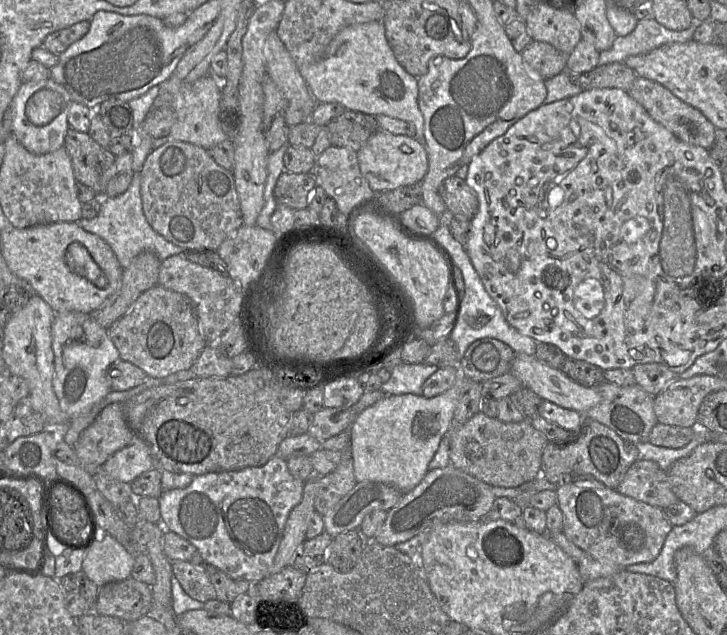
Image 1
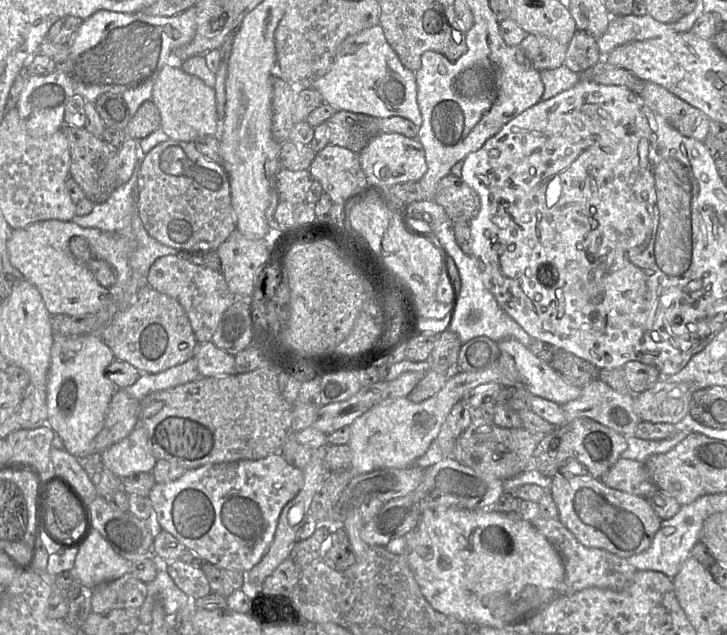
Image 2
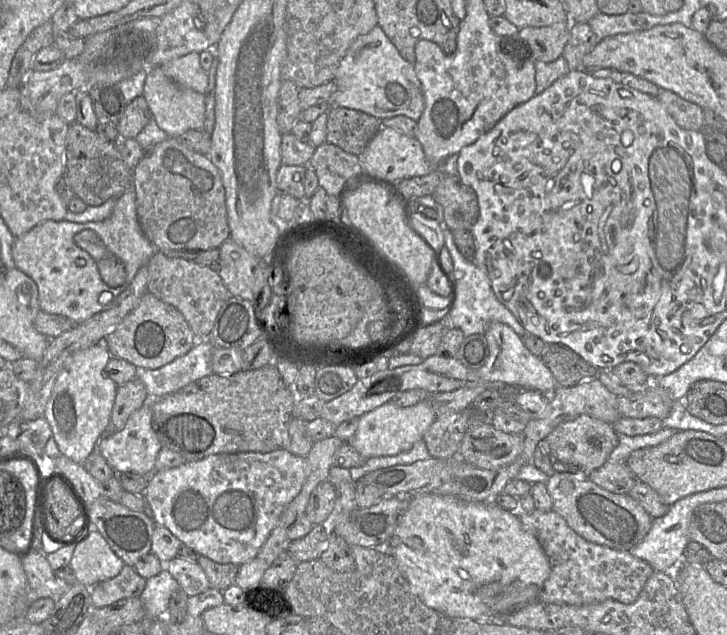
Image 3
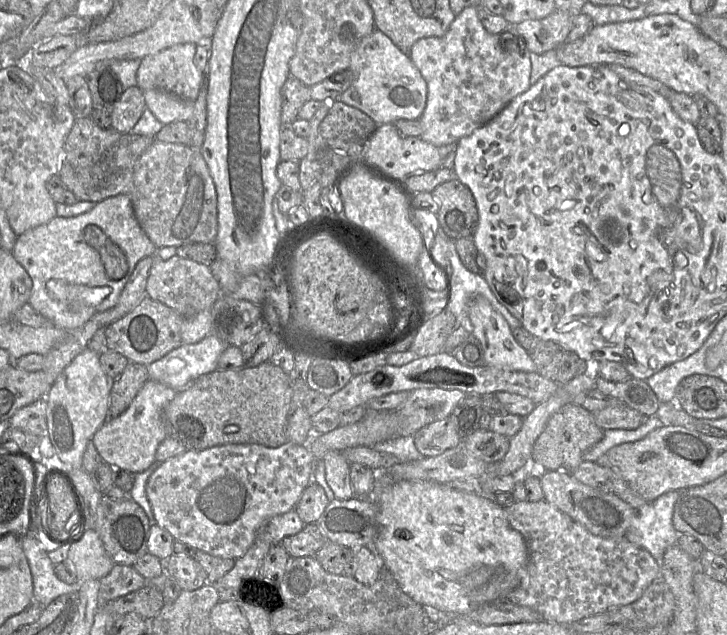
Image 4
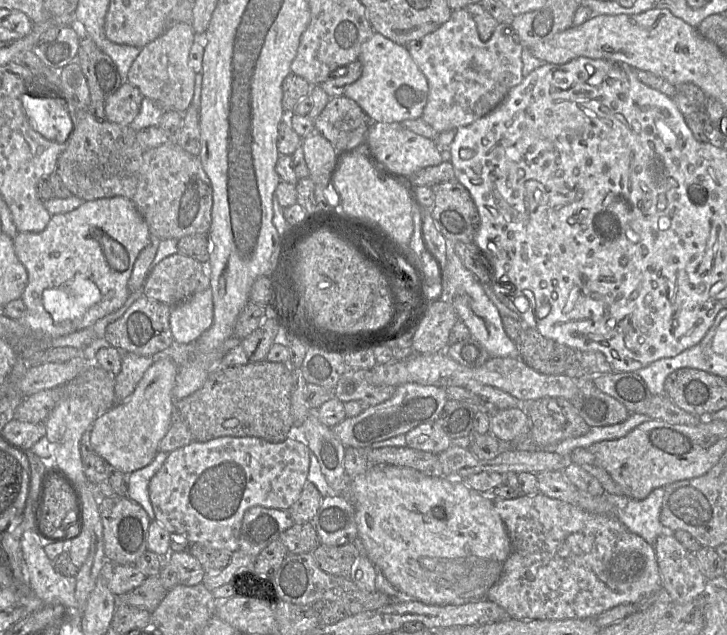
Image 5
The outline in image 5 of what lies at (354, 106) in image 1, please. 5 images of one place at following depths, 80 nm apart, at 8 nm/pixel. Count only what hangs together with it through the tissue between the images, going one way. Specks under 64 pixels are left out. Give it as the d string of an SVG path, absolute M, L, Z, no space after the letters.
M375 32L362 44L358 60L362 65L361 76L347 86L344 95L354 100L372 122L401 123L422 117L429 86L406 46Z

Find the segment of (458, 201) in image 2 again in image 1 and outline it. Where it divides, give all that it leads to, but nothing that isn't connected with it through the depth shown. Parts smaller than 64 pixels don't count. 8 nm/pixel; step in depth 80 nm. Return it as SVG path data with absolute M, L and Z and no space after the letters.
M451 176L442 186L442 199L449 216L471 220L479 208L479 200L464 179Z

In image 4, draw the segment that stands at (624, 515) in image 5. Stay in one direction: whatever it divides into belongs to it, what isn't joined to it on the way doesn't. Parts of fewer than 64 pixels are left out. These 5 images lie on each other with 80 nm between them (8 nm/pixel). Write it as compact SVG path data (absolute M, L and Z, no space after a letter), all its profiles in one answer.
M670 491L636 510L636 517L626 533L634 545L648 551L661 564L666 550L678 544L681 533L672 523L673 509L678 491Z

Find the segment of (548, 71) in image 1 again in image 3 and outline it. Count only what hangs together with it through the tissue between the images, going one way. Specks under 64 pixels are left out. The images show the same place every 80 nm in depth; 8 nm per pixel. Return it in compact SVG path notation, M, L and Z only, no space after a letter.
M570 23L544 27L523 27L518 38L525 42L535 61L552 62L561 56L569 39Z

